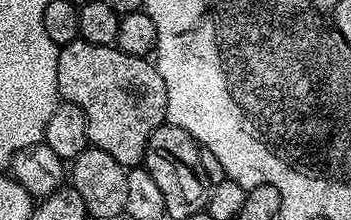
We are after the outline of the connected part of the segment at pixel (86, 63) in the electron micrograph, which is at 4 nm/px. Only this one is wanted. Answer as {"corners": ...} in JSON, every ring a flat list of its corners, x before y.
{"corners":[[78,39,60,46,57,51,57,92,61,101,75,103,75,107,83,111,87,119,90,146,99,151,107,151,115,163,126,167,137,167,144,162,151,135,167,121,167,87,156,64,144,57,127,55,111,45,92,45]]}

